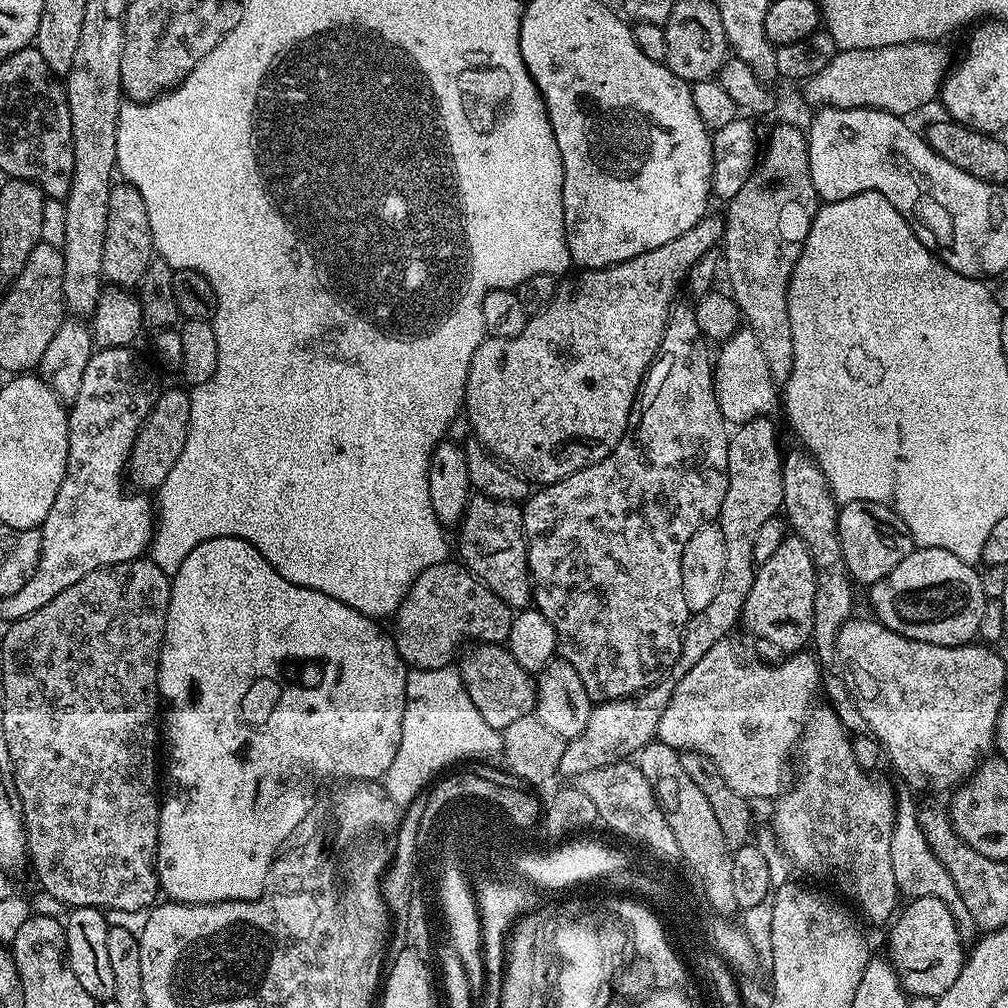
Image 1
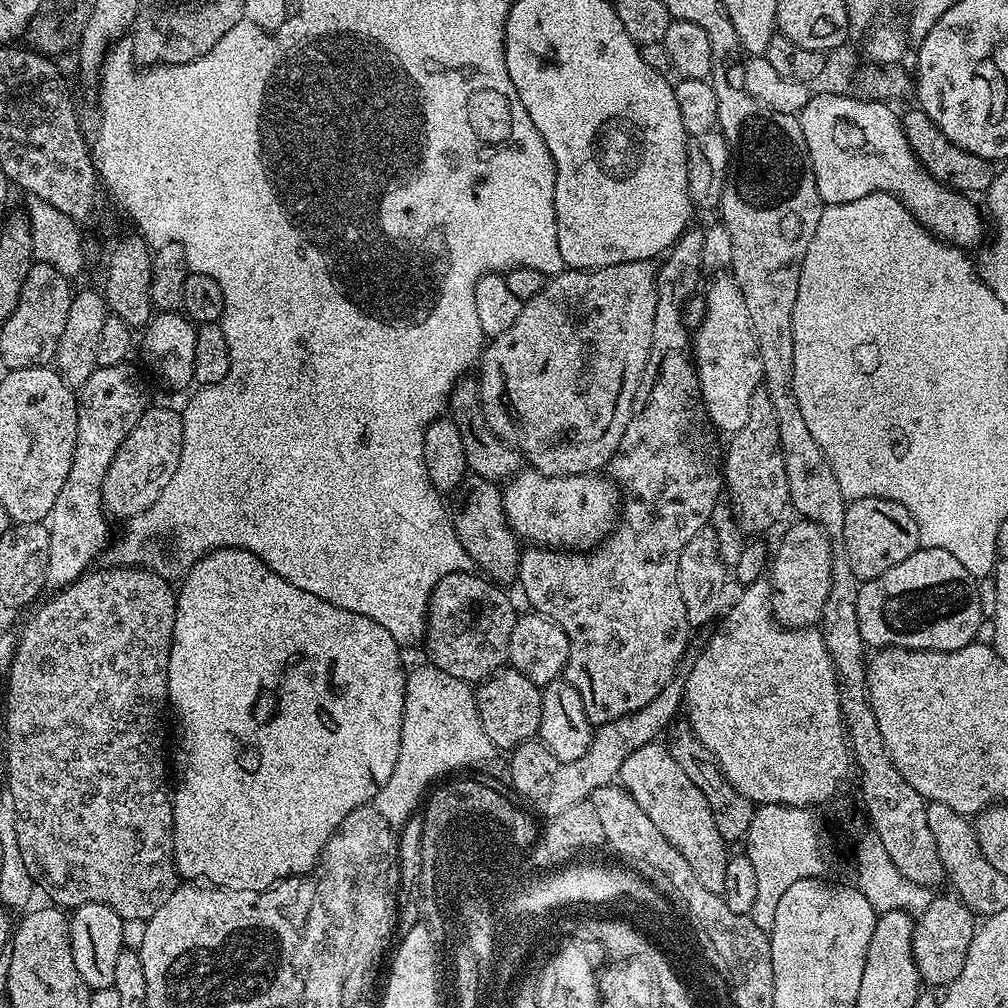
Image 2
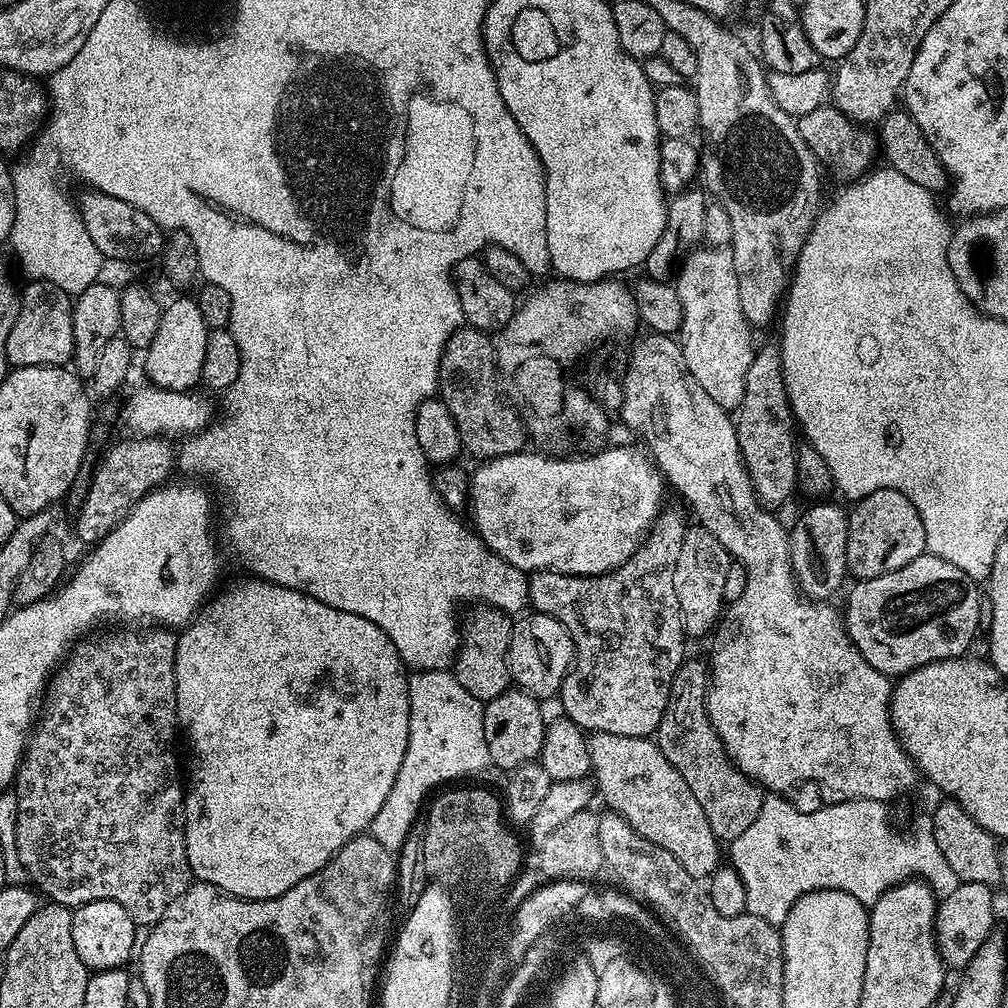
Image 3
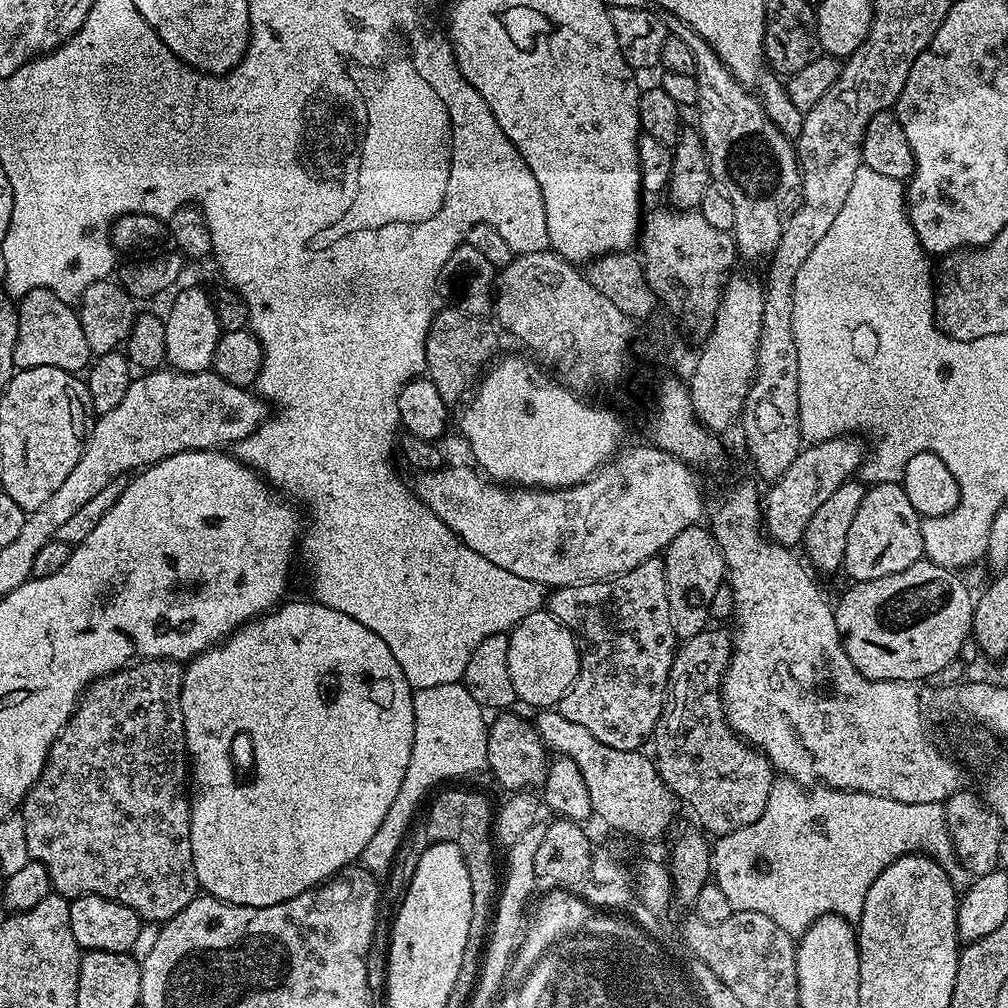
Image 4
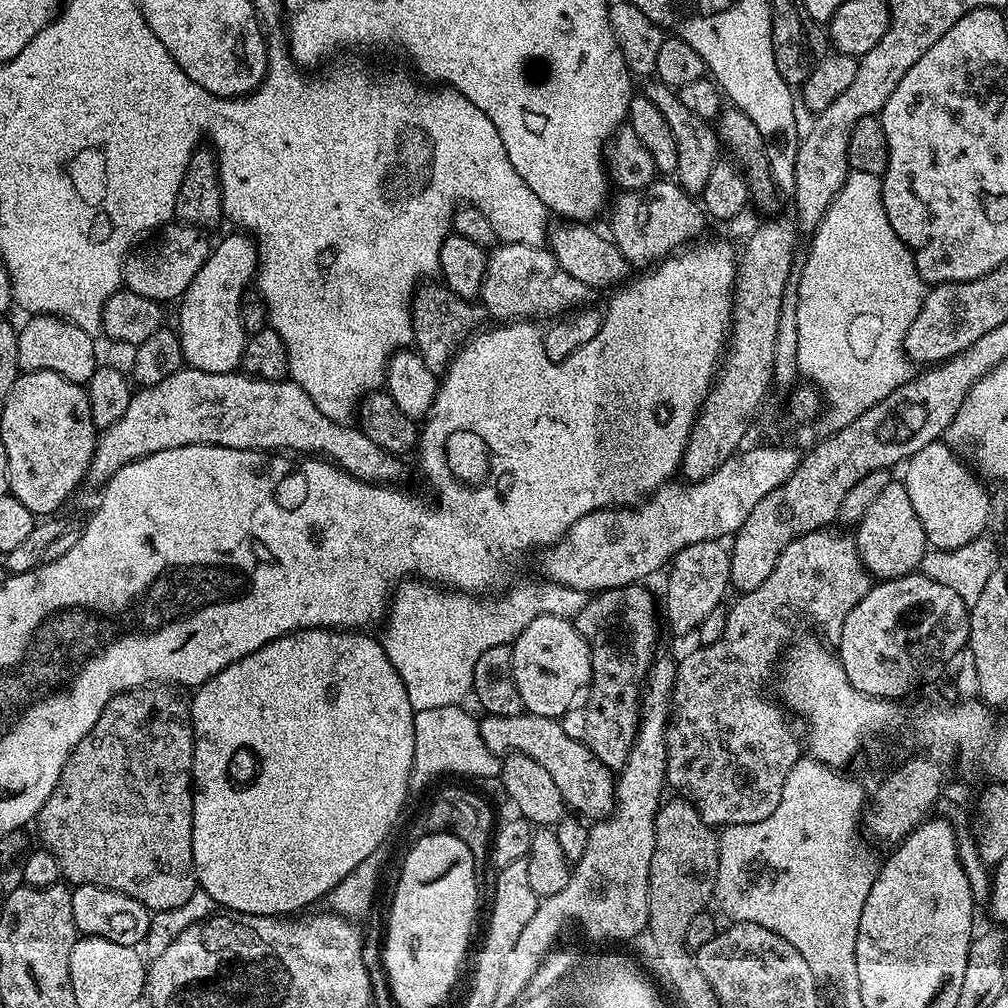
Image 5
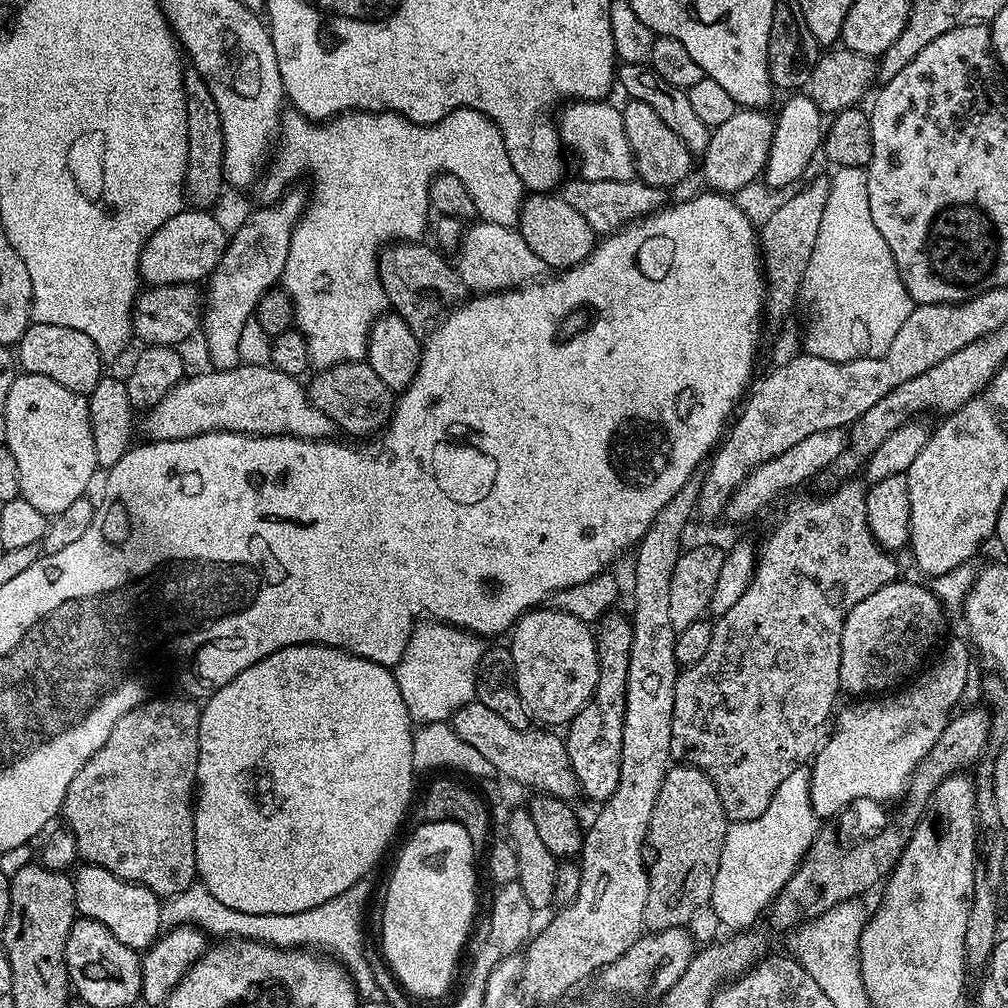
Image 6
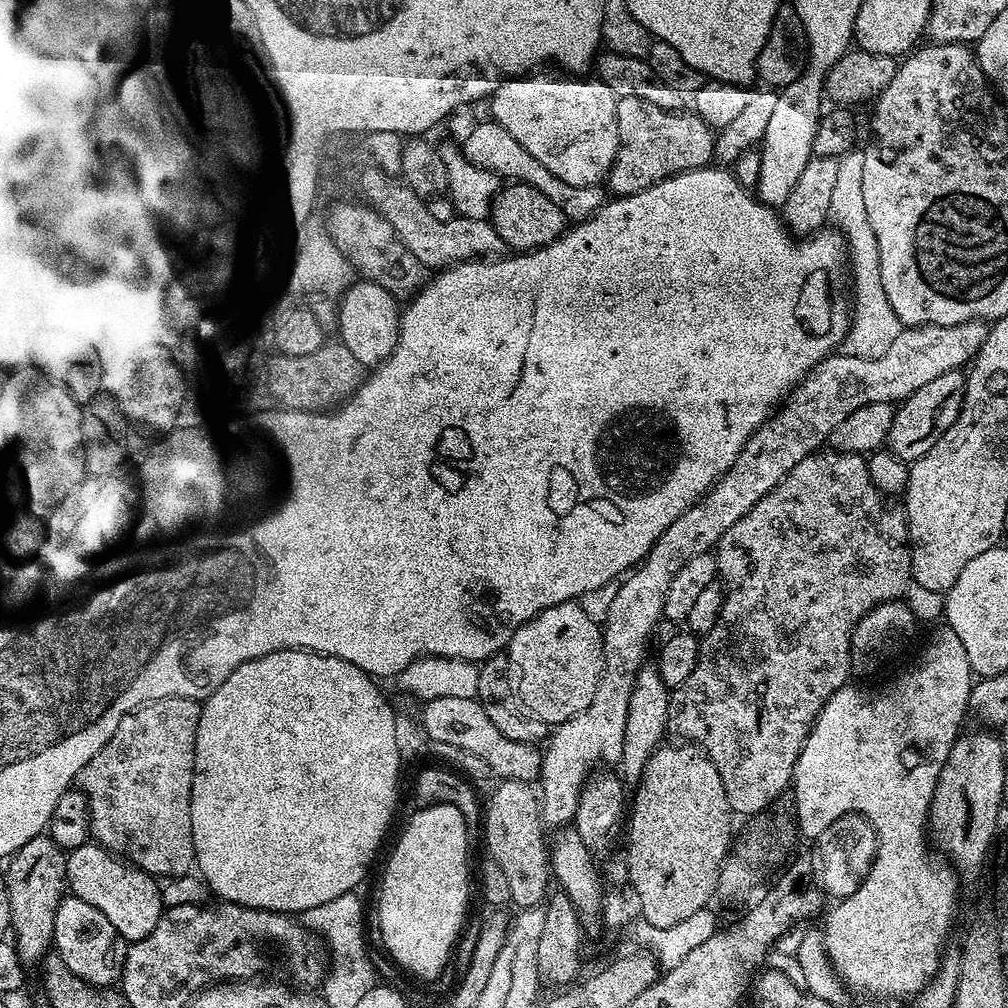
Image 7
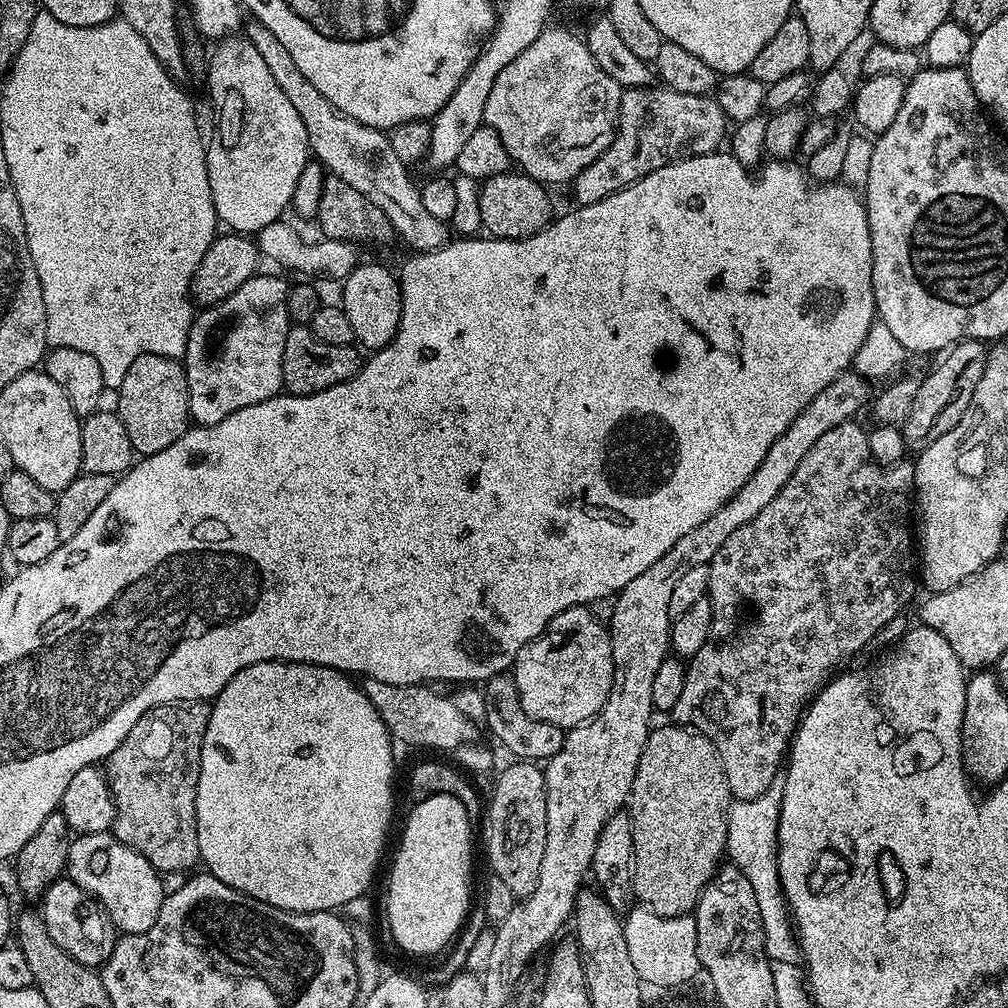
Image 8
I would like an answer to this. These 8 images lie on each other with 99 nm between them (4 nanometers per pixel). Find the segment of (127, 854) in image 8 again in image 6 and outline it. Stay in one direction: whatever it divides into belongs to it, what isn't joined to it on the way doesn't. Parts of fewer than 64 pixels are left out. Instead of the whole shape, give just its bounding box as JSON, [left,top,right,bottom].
[72,864,162,950]

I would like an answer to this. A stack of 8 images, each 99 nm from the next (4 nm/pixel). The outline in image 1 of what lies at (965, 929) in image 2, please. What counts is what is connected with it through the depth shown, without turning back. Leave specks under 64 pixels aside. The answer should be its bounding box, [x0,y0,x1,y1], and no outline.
[887,898,966,997]

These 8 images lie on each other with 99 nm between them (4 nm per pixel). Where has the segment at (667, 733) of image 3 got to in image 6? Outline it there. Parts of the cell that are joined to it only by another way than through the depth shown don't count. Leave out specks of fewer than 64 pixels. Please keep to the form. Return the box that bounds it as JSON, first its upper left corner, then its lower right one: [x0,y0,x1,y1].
[670,482,898,821]

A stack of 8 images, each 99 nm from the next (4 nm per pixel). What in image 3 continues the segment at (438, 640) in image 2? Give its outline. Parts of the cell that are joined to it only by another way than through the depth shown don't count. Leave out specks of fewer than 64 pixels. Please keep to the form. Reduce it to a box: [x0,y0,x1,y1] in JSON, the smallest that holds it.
[454,603,513,702]

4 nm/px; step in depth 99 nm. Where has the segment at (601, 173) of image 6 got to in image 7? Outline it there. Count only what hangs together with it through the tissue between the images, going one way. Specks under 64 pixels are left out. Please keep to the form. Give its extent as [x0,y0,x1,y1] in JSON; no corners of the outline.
[490,74,620,186]

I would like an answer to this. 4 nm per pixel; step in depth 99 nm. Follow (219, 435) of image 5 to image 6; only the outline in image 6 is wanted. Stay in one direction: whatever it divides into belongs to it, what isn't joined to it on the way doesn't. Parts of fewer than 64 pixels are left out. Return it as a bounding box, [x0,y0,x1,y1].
[143,362,337,441]

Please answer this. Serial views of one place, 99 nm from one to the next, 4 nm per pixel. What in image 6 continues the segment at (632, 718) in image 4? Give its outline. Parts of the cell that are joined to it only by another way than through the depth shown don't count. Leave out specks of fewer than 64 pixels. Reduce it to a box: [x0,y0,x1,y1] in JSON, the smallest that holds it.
[566,610,632,802]

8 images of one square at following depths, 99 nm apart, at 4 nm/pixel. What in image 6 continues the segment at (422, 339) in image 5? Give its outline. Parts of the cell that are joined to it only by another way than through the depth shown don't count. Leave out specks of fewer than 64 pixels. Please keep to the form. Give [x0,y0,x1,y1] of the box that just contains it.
[378,242,470,338]

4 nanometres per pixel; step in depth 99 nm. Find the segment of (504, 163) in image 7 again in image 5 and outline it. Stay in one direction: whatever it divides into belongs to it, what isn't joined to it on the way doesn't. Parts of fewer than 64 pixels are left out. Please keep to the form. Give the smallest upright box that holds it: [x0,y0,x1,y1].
[607,178,706,266]

